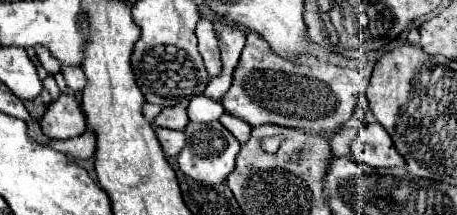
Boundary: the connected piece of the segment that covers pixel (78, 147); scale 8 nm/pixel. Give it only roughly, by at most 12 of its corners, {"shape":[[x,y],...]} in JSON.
{"shape":[[91,131],[63,141],[47,139],[45,145],[77,159],[93,157]]}

